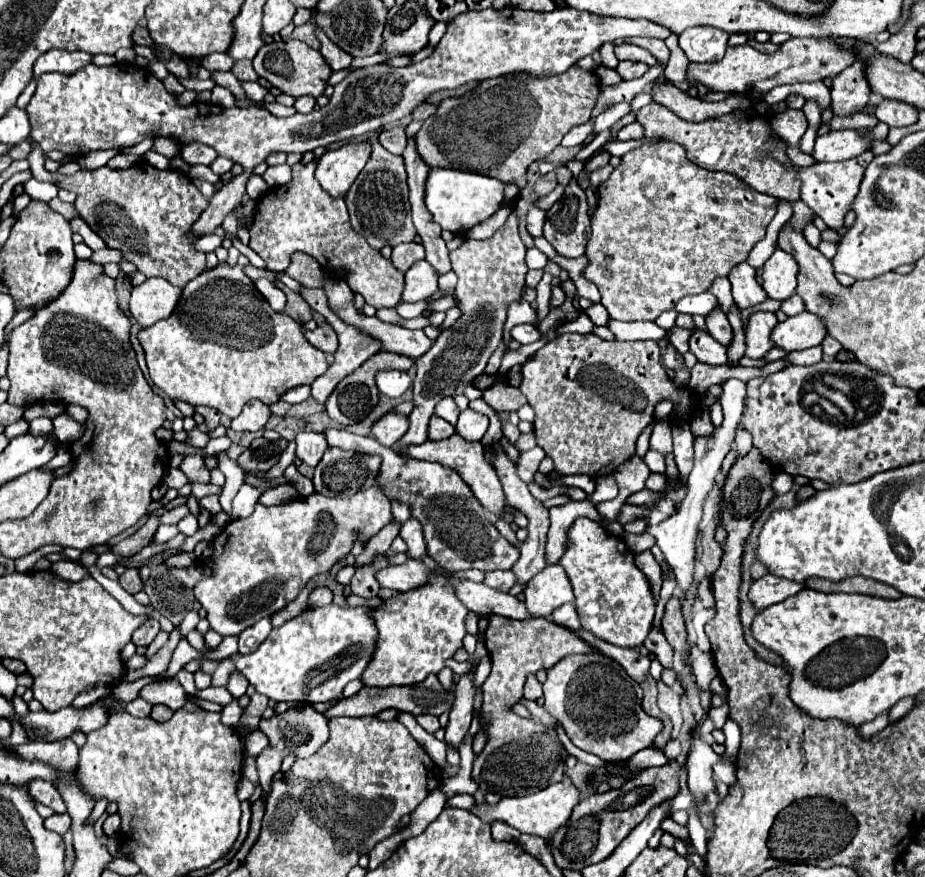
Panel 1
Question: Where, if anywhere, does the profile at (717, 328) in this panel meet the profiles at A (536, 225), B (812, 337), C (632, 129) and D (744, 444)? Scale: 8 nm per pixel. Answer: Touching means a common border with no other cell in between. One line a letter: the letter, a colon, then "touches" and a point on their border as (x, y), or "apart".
A: apart
B: apart
C: apart
D: apart

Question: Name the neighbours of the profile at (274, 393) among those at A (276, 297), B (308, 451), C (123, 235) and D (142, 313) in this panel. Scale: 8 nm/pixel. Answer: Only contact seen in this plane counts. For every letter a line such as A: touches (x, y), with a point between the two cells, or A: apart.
A: touches (265, 299)
B: apart
C: touches (194, 277)
D: touches (170, 315)

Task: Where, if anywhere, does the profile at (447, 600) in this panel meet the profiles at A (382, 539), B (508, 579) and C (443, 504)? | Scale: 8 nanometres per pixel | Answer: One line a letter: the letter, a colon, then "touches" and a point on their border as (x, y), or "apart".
A: apart
B: apart
C: touches (443, 569)

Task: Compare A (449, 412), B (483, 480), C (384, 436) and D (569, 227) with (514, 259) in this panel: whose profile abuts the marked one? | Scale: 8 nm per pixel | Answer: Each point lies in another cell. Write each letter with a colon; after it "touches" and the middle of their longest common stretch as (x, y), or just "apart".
A: touches (439, 401)
B: touches (415, 444)
C: touches (404, 433)
D: apart

